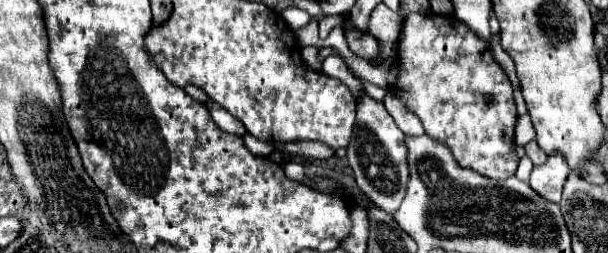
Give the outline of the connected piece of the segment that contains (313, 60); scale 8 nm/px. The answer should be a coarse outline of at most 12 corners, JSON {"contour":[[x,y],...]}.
{"contour":[[316,46],[302,48],[302,58],[310,68],[322,70]]}

